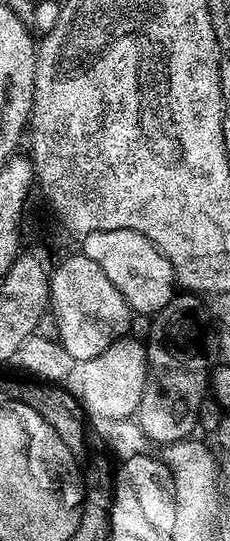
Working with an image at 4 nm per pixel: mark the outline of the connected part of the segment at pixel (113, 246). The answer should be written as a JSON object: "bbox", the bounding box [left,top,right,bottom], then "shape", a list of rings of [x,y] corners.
{"bbox":[82,229,178,315],"shape":[[[129,229],[94,231],[83,234],[82,241],[82,256],[94,259],[94,263],[102,267],[102,275],[106,275],[106,279],[110,279],[114,287],[118,287],[133,314],[155,315],[172,302],[178,289],[172,264],[170,259],[166,259],[166,255],[158,251],[158,247],[154,247],[154,243],[150,243],[150,239],[146,239],[146,235],[138,235],[138,231]]]}

